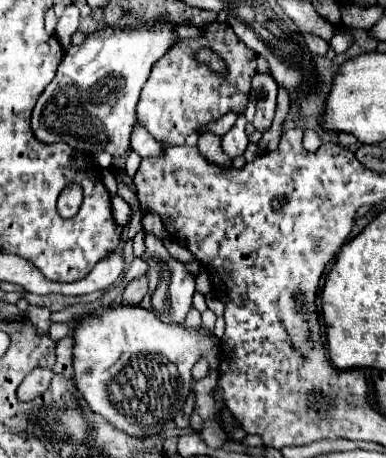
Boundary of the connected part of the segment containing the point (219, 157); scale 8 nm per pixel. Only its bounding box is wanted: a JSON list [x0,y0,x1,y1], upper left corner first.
[197,133,231,167]

